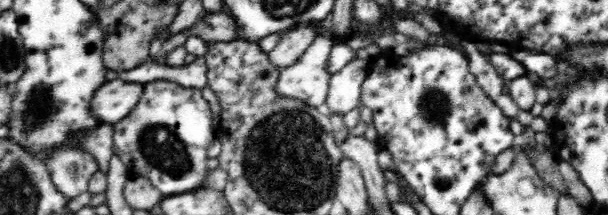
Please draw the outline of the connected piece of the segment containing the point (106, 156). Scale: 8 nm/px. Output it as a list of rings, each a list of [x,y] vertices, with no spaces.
[[[102,123],[96,131],[83,135],[78,135],[78,142],[83,151],[92,153],[98,162],[99,170],[108,173],[110,159],[114,153],[114,124]]]

